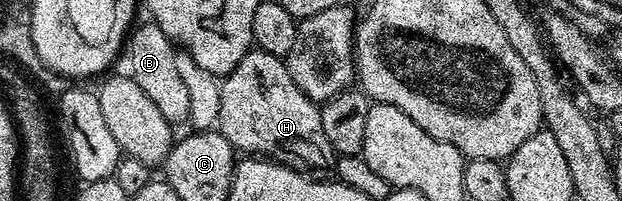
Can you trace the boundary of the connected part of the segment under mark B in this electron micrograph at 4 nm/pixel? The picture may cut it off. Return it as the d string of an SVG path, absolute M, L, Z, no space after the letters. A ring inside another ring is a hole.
M138 24L126 36L125 43L115 62L116 76L131 79L131 83L138 85L154 101L155 107L163 111L163 115L169 122L188 122L191 98L187 95L187 86L183 84L179 71L175 68L178 50L169 37L163 35L163 31L157 24L148 24L141 26Z

